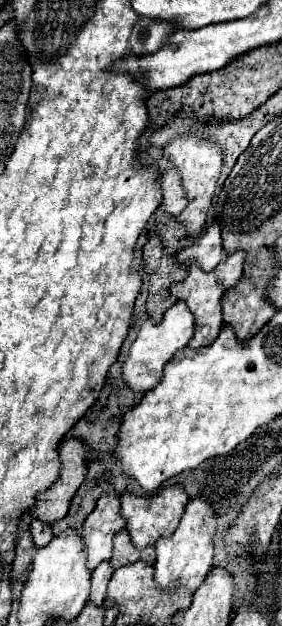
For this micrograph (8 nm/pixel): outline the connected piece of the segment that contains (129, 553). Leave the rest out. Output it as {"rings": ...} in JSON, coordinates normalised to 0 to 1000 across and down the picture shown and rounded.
{"rings":[[[447,842],[404,858],[404,880],[397,880],[397,893],[390,893],[390,903],[404,909],[433,906],[433,903],[454,903],[454,899],[475,899],[475,896],[511,896],[511,899],[546,899],[553,896],[553,880],[546,880],[546,871],[525,871],[511,877],[482,877],[468,871],[468,861],[461,861],[461,851],[447,848]]]}

